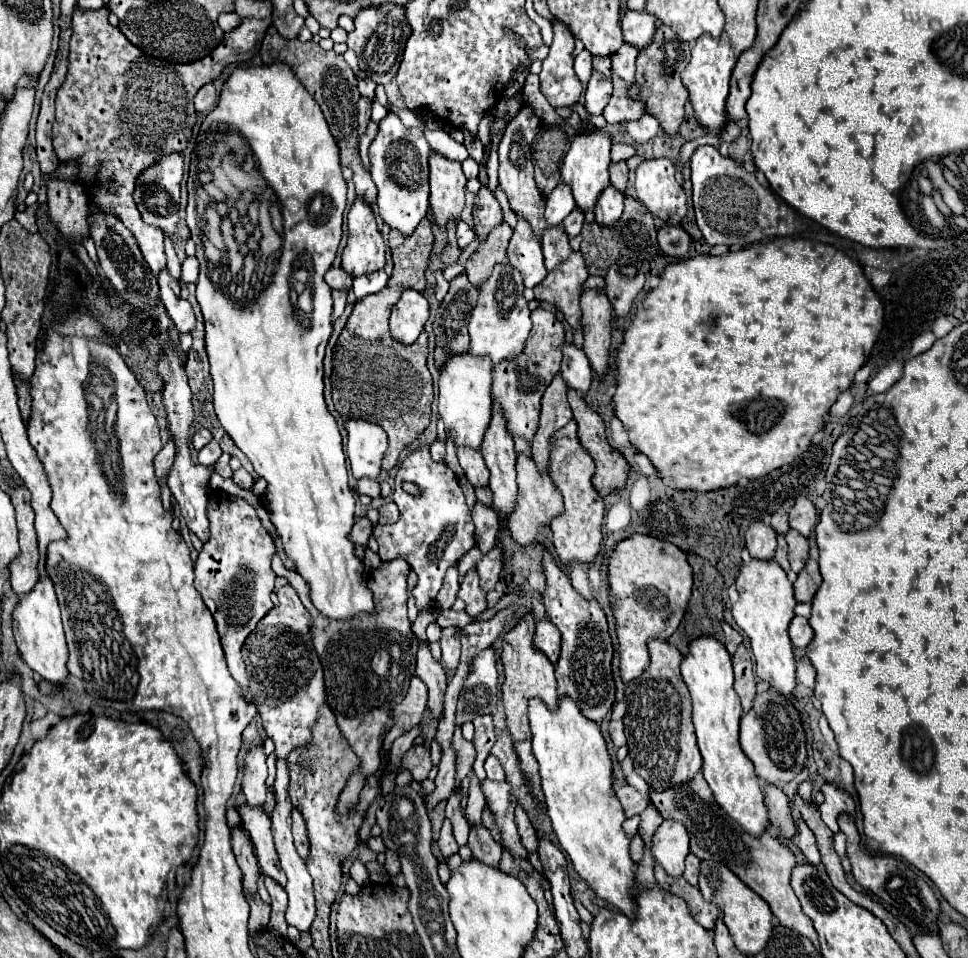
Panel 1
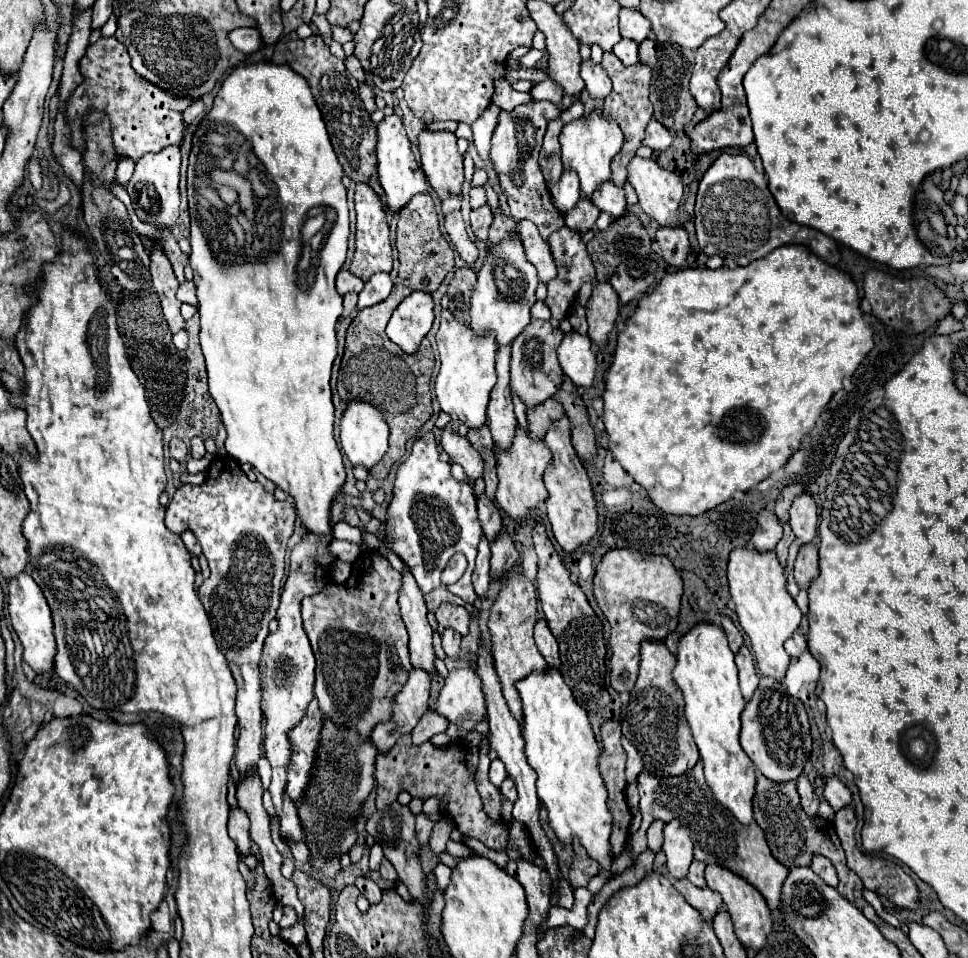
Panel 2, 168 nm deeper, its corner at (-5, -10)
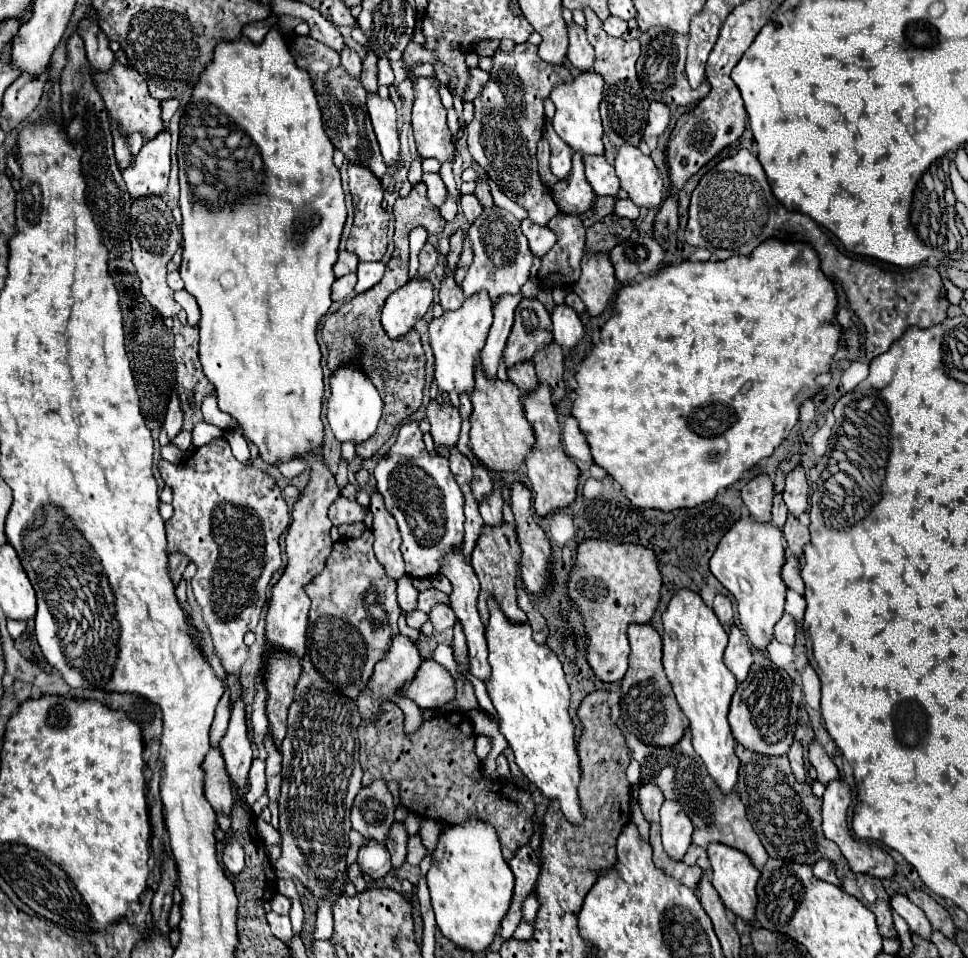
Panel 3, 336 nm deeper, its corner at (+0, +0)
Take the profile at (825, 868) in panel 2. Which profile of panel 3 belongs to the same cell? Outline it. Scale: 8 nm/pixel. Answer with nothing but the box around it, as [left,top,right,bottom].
[812,860,840,884]

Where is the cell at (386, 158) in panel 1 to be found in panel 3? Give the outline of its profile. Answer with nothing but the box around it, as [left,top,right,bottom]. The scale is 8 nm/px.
[368,96,400,168]

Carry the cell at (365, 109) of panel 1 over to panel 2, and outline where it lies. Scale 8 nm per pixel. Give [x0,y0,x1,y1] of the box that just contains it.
[359,82,377,112]

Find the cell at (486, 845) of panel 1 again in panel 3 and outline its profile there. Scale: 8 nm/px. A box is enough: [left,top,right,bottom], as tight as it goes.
[420,820,440,852]

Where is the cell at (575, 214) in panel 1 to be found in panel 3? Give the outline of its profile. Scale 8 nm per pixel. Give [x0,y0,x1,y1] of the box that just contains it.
[552,154,594,214]

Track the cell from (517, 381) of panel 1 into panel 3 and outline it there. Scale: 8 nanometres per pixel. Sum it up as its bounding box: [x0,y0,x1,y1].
[504,298,552,368]

